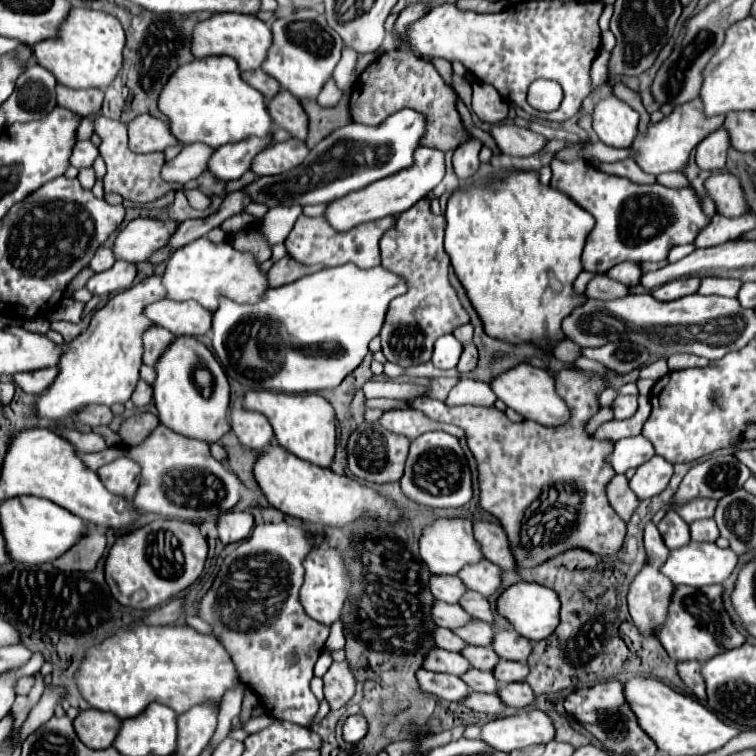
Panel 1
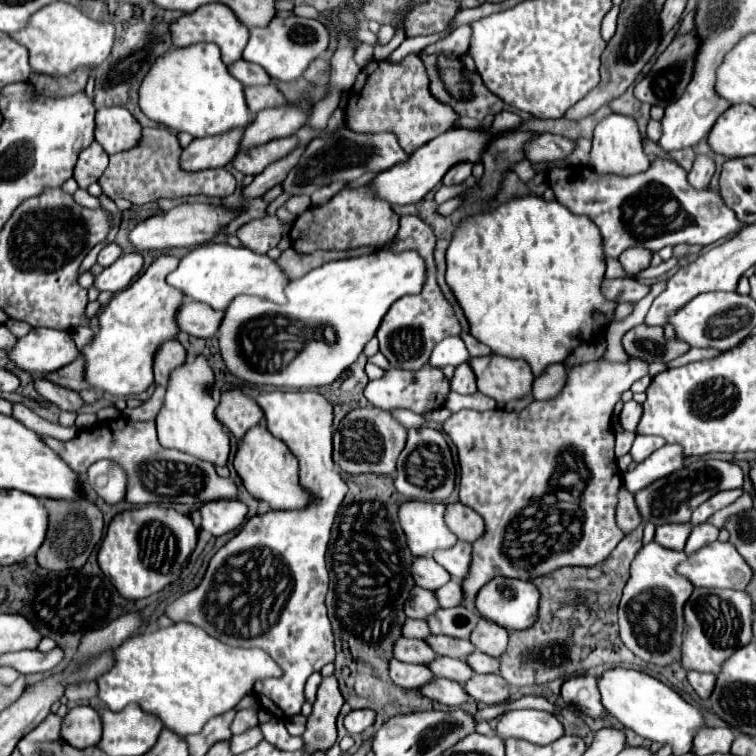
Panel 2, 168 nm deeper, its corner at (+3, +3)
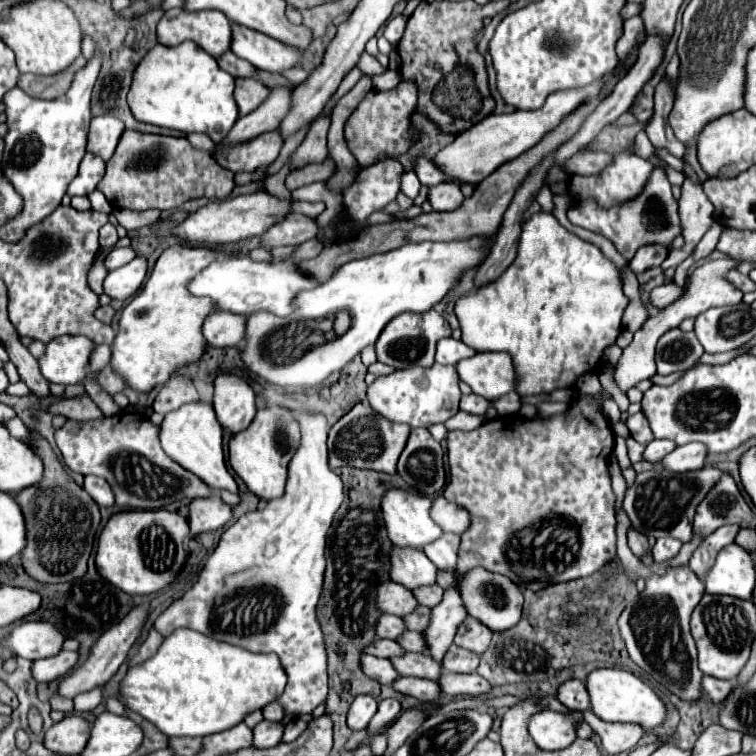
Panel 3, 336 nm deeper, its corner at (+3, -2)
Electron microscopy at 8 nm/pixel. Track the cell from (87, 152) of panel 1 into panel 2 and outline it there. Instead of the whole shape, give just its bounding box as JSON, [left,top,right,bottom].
[73,142,107,190]

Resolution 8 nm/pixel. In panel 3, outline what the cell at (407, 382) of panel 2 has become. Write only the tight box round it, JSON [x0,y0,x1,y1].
[367,363,459,427]

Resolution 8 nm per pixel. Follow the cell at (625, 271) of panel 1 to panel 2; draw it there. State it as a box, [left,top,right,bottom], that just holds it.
[619,248,653,274]

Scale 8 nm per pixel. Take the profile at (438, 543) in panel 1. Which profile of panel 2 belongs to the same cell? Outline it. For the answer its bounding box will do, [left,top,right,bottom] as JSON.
[399,500,457,556]

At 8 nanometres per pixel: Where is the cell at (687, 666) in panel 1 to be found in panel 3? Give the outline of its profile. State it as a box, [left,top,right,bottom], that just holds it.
[701,675,733,703]

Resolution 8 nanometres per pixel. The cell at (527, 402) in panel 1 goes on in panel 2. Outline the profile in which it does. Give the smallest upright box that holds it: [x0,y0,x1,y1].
[469,354,533,402]

